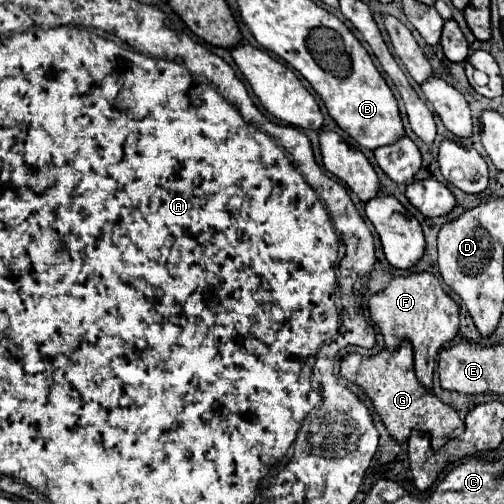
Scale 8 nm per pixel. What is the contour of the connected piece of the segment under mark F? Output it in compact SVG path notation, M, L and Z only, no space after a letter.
M410 273L394 277L388 287L368 299L370 317L382 329L388 349L396 349L402 339L408 339L414 349L414 369L416 377L428 389L432 387L432 373L436 355L442 345L456 337L460 313L454 299L442 289L440 279L434 273Z

